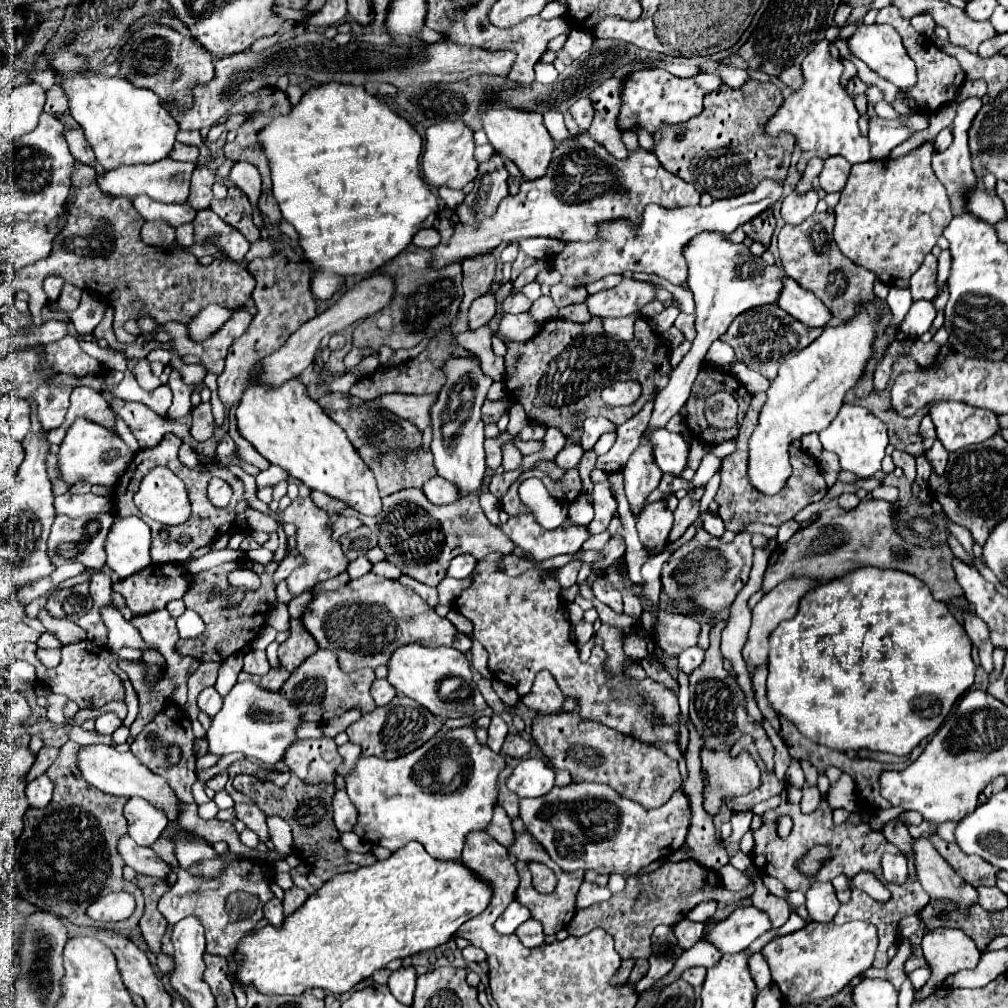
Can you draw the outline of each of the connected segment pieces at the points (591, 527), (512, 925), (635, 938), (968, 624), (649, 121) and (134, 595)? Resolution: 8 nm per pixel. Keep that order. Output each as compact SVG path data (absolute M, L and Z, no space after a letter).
M596 482L596 484L594 484L592 500L594 500L596 516L594 516L594 520L586 526L586 530L590 532L590 536L596 536L596 534L600 534L600 532L606 530L608 522L612 520L612 514L616 512L616 500L614 500L612 494L610 494L608 482Z
M516 900L508 904L508 908L500 914L500 918L496 920L494 928L500 932L500 934L512 934L524 920L530 918L530 912L528 908L524 908L522 904L518 904Z
M664 860L660 864L660 868L650 874L630 876L626 880L626 888L622 892L610 896L610 900L594 904L584 910L578 910L572 920L572 926L580 932L588 932L594 926L602 924L602 928L612 934L612 938L616 942L616 950L624 960L626 958L650 958L652 956L650 936L658 924L674 926L696 904L700 904L704 900L714 898L714 900L718 900L720 906L726 906L726 904L750 898L752 892L754 892L754 886L750 886L744 892L728 892L722 886L720 876L714 870L702 868L696 860L682 860L682 862Z
M964 612L964 628L966 628L966 634L968 634L970 642L978 648L980 666L988 674L992 674L994 672L994 662L992 662L992 650L994 650L994 646L990 644L986 624L974 612Z
M666 70L634 72L624 80L618 128L634 128L634 120L638 120L648 132L656 132L664 122L678 124L690 120L690 116L702 112L702 96L704 92L694 82L686 78L676 78Z
M188 558L186 562L172 562L172 564L150 564L146 568L142 568L140 572L118 580L112 584L112 590L120 592L126 598L126 606L130 608L130 612L134 616L144 616L148 612L156 612L162 610L170 600L178 600L182 598L188 590L190 590L190 572L186 570L186 564L192 562L192 558Z

